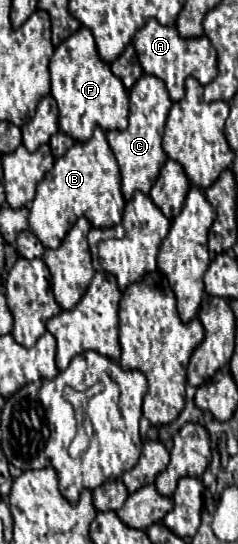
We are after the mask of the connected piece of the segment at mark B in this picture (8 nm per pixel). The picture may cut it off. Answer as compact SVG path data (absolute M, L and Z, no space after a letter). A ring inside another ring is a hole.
M96 128L88 142L76 142L76 146L72 146L64 158L58 158L54 168L38 182L28 222L42 246L56 250L76 224L76 218L84 216L94 228L112 228L120 224L124 204L116 158L108 146L106 132Z

